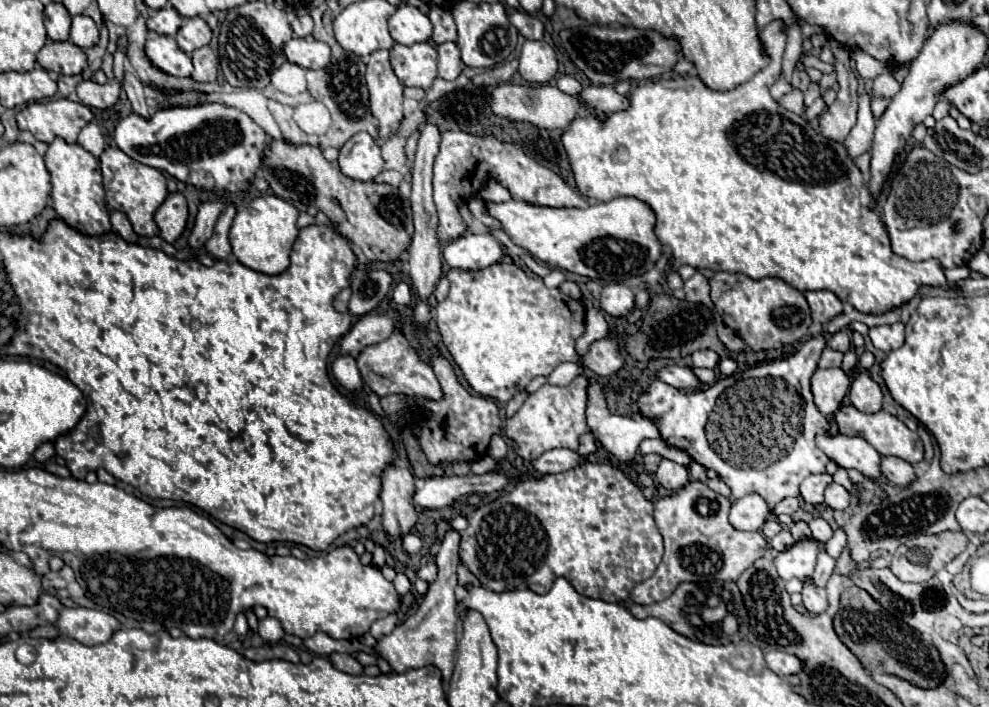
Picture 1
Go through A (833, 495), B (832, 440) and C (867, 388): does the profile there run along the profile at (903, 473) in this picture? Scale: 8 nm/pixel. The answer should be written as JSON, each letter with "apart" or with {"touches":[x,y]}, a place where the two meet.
{"A":"apart","B":{"touches":[879,466]},"C":"apart"}

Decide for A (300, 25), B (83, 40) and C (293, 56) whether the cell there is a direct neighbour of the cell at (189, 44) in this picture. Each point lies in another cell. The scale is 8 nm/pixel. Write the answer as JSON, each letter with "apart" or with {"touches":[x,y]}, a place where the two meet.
{"A":"apart","B":"apart","C":"apart"}

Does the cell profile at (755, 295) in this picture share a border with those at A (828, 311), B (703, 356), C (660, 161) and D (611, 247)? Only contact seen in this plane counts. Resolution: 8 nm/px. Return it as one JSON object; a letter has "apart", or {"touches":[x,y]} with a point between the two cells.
{"A":{"touches":[808,307]},"B":"apart","C":{"touches":[760,278]},"D":"apart"}

